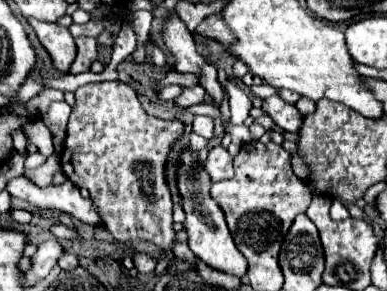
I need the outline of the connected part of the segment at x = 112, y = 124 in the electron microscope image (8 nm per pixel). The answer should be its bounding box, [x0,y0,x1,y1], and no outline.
[61,82,195,258]

